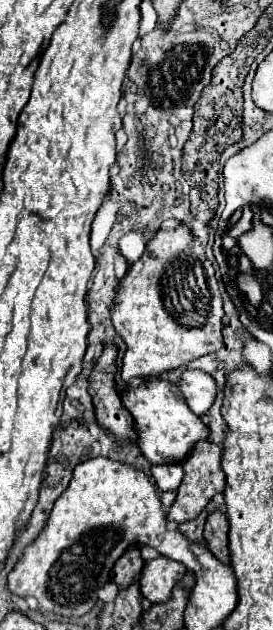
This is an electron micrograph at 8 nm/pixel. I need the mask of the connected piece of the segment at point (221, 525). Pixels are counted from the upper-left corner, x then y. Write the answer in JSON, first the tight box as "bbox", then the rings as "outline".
{"bbox":[204,510,228,564],"outline":[[[222,510],[212,512],[206,518],[204,538],[210,552],[224,564],[228,564],[228,518]]]}

